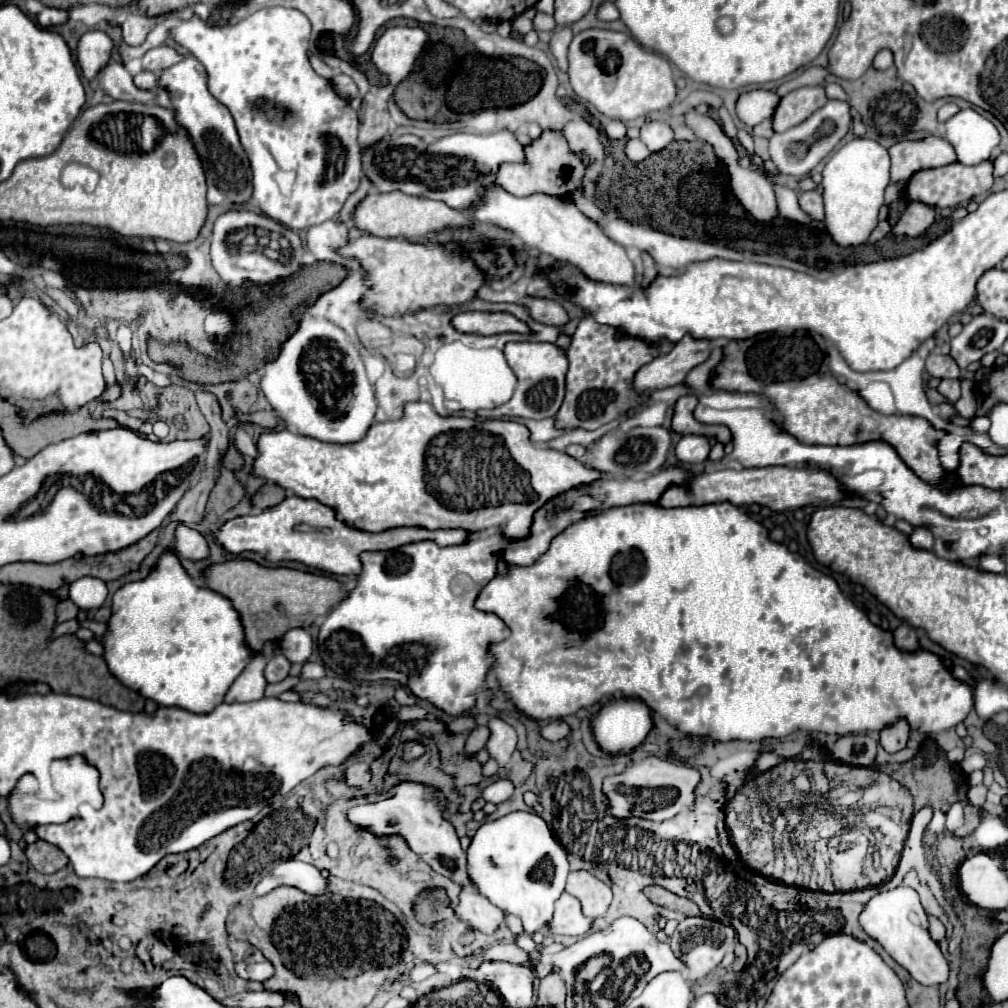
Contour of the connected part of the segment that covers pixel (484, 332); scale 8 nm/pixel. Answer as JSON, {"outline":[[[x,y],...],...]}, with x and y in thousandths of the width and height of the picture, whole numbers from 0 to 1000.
{"outline":[[[453,310],[447,313],[447,323],[453,329],[459,331],[475,331],[475,333],[487,333],[497,329],[515,329],[515,331],[527,331],[527,325],[503,310]]]}

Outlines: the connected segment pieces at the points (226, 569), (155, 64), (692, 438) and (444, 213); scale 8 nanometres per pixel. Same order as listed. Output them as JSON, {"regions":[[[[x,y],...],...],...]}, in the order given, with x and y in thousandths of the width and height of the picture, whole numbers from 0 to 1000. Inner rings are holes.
{"regions":[[[[239,554],[211,560],[203,571],[203,579],[227,593],[237,605],[243,633],[253,647],[257,647],[265,635],[277,635],[287,623],[307,621],[314,609],[324,609],[324,605],[340,593],[340,579],[330,573],[287,563],[261,563]]],[[[158,46],[158,48],[152,48],[152,50],[144,52],[144,56],[140,58],[140,63],[142,63],[144,69],[156,71],[156,69],[160,69],[164,65],[170,65],[178,58],[180,58],[180,54],[174,52],[170,46]]],[[[684,431],[684,433],[676,433],[676,437],[670,440],[670,454],[678,462],[688,462],[701,456],[703,446],[705,442],[701,435]]],[[[368,188],[352,206],[350,212],[350,224],[358,228],[360,232],[370,232],[370,234],[380,234],[380,236],[420,236],[428,228],[436,228],[441,224],[451,224],[451,226],[461,226],[467,216],[463,212],[457,212],[453,208],[447,208],[439,200],[424,198],[424,196],[408,196],[404,192],[392,190],[392,192],[376,192]]]]}

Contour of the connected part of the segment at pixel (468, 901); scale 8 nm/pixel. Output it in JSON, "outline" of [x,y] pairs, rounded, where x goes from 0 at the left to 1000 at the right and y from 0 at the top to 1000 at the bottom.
{"outline":[[[457,885],[451,905],[481,927],[489,927],[497,917],[497,903],[477,887]]]}

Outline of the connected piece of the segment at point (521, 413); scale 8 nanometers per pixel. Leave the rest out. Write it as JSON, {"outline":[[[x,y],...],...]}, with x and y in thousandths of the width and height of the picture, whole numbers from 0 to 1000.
{"outline":[[[505,339],[501,343],[501,355],[507,367],[513,373],[513,385],[509,395],[489,407],[475,407],[477,415],[549,415],[555,409],[555,403],[561,393],[561,371],[563,371],[563,353],[551,341],[543,339]]]}

